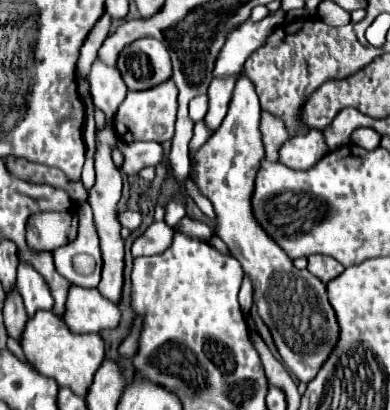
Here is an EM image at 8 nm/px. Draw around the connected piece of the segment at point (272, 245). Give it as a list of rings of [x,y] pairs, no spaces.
[[[240,72],[226,118],[212,138],[194,154],[196,184],[216,210],[216,234],[226,242],[230,254],[242,264],[254,284],[258,314],[270,328],[282,362],[298,376],[300,382],[308,384],[316,378],[320,366],[328,360],[328,354],[332,354],[340,328],[336,312],[326,296],[326,284],[308,270],[298,270],[284,250],[256,224],[250,198],[254,176],[264,156],[266,152],[260,136],[260,102],[254,84],[244,72]]]

